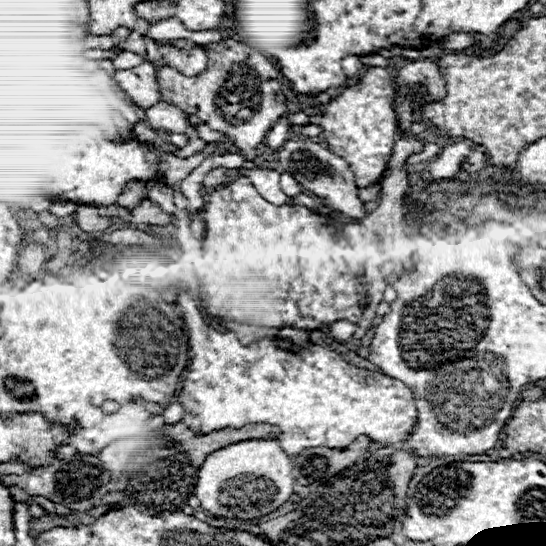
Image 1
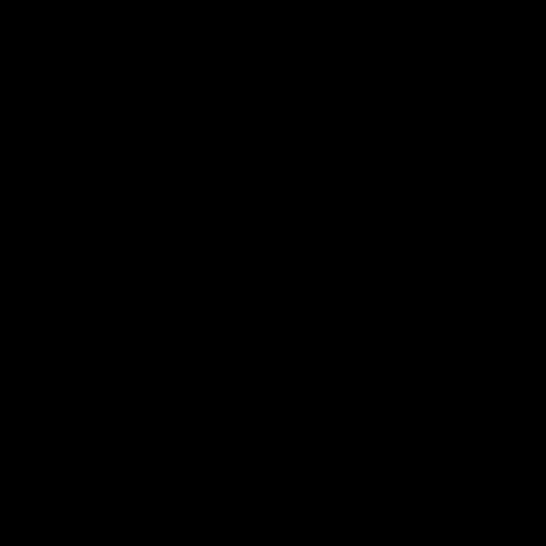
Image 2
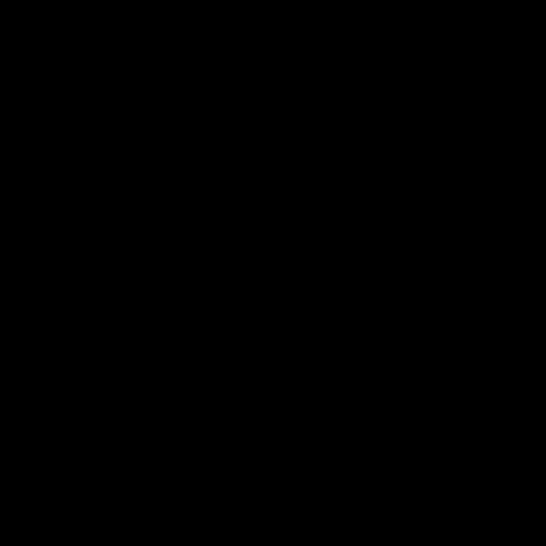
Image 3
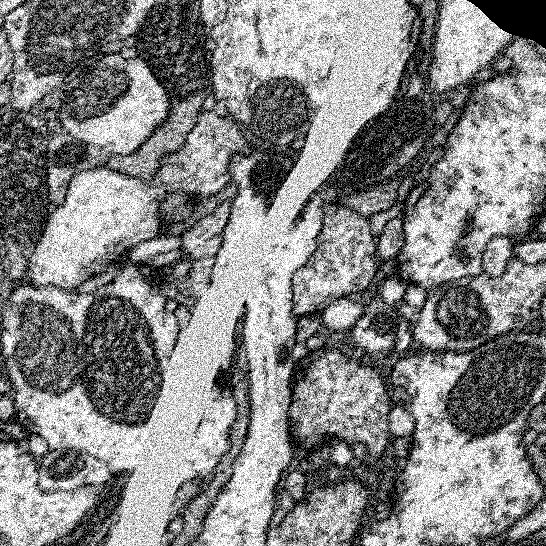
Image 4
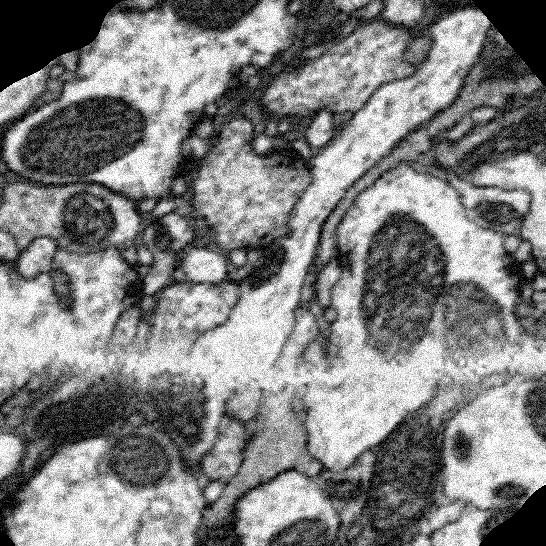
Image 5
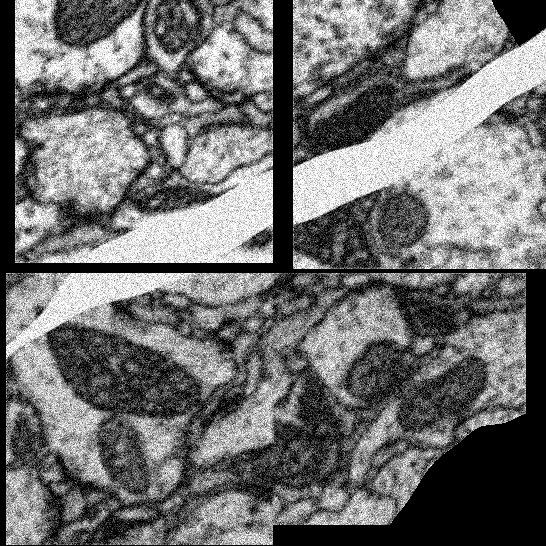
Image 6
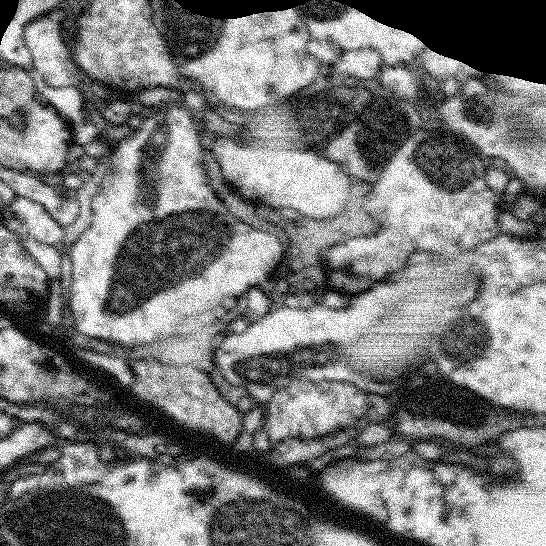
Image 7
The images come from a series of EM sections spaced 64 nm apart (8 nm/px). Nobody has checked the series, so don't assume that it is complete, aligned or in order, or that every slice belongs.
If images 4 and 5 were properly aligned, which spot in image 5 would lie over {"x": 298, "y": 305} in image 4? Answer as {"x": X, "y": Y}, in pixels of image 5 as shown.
{"x": 240, "y": 294}

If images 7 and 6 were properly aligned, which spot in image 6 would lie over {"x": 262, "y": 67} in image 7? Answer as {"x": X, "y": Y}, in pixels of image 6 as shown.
{"x": 251, "y": 529}

